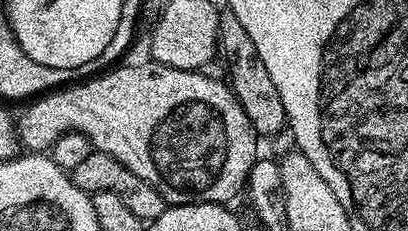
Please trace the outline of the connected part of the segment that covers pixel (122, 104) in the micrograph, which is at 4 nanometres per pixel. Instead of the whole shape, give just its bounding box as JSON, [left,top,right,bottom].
[16,62,258,205]

